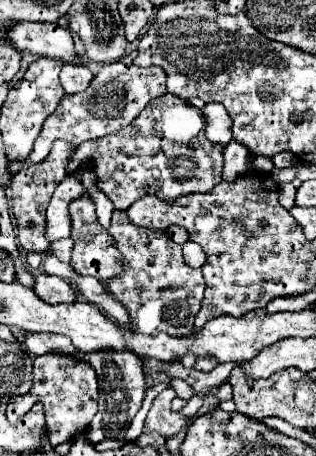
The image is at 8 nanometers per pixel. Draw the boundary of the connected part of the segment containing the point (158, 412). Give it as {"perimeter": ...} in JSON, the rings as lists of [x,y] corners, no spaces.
{"perimeter":[[[171,387],[163,389],[155,397],[155,401],[153,401],[153,405],[147,413],[143,433],[153,433],[155,431],[155,433],[161,433],[169,439],[169,437],[177,435],[187,425],[189,417],[183,417],[183,415],[171,411],[171,401],[173,399],[175,399],[175,391]]]}

